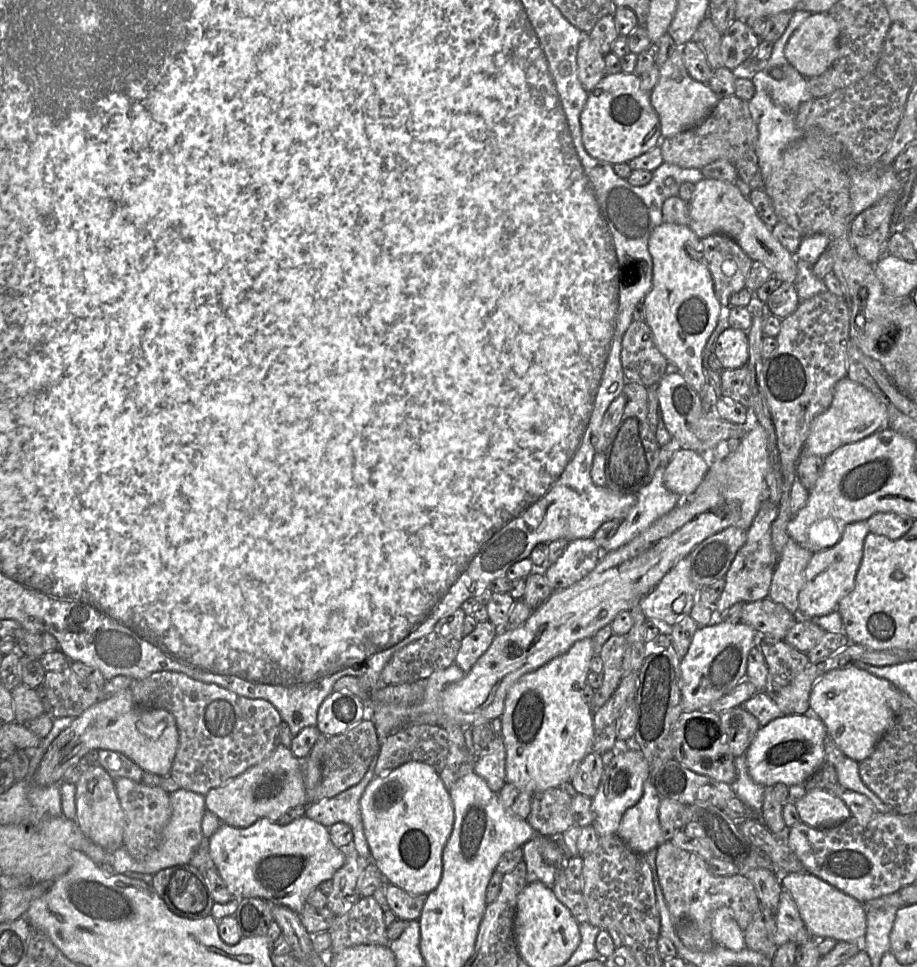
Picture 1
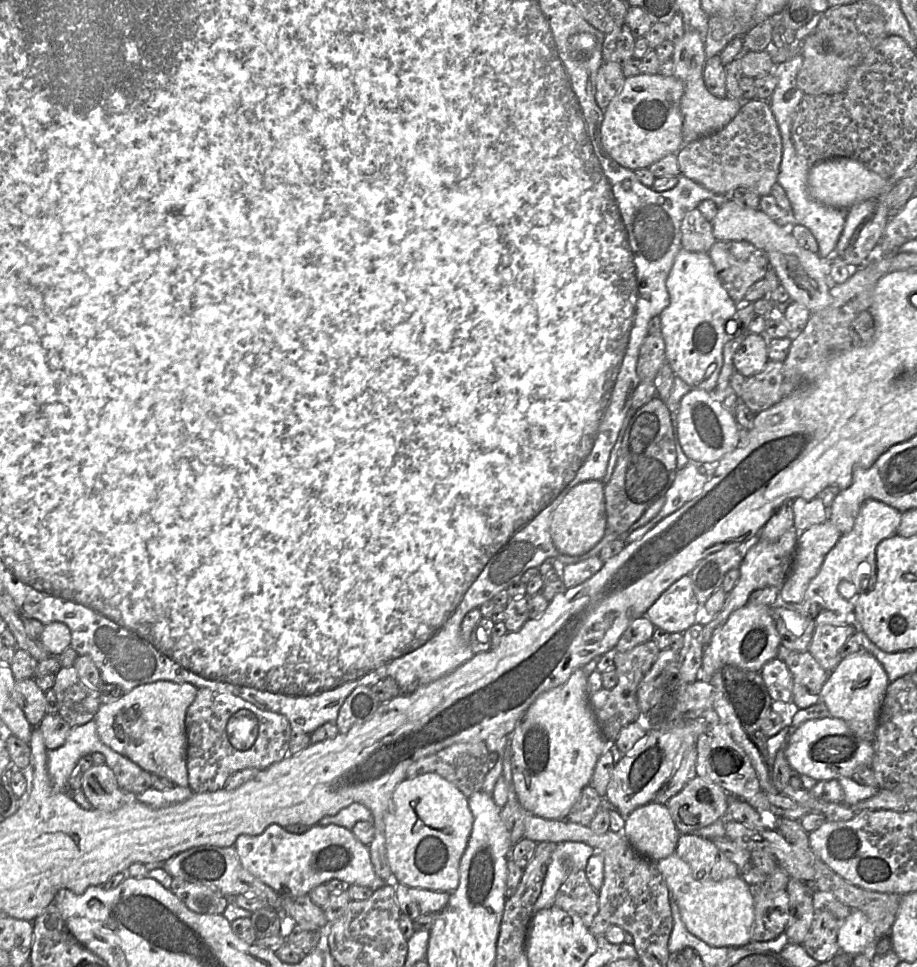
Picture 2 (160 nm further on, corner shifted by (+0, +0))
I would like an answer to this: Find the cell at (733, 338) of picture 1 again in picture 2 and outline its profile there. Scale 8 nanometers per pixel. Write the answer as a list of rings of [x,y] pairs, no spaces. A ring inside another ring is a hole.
[[[745,333],[733,356],[735,370],[746,377],[760,372],[769,360],[768,343],[763,334]]]

